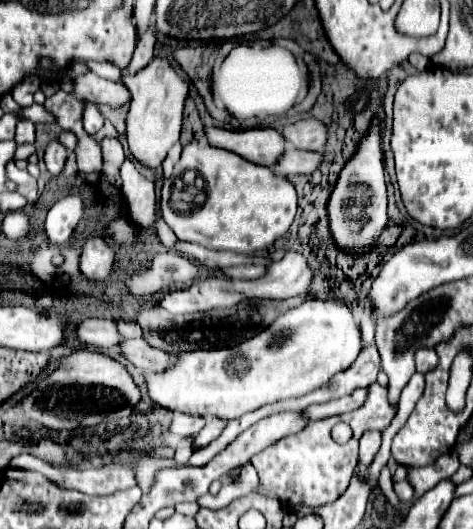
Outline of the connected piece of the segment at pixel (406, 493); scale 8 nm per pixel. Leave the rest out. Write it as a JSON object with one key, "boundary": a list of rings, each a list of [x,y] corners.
{"boundary":[[[407,481],[393,483],[393,491],[397,493],[401,503],[411,503],[413,501],[413,489],[411,489],[411,485],[407,485]]]}

